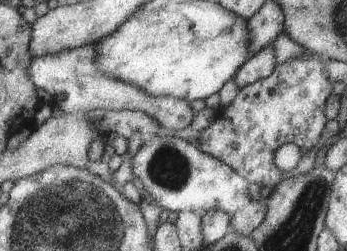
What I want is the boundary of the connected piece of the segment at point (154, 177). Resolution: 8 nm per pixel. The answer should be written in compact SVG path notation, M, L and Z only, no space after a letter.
M165 129L144 141L132 160L133 176L143 182L147 195L163 209L180 213L205 213L207 210L223 210L232 218L241 208L252 202L249 182L231 166L201 152L188 140L172 136Z

